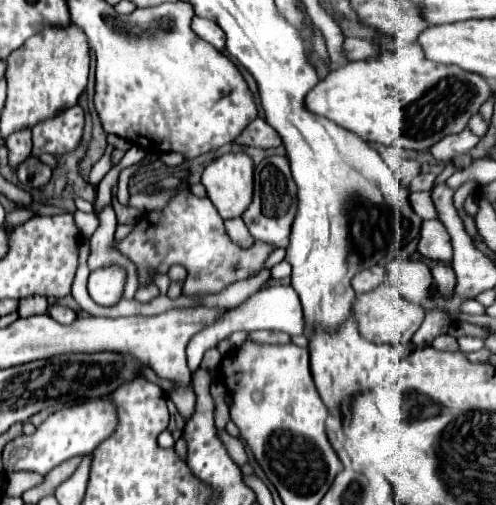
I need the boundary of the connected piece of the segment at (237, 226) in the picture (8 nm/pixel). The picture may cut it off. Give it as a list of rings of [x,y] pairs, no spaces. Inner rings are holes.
[[[240,217],[238,219],[226,219],[224,227],[226,227],[226,233],[232,239],[232,243],[236,243],[238,247],[250,249],[254,245],[254,239],[250,237],[250,233],[248,233],[248,229]]]

